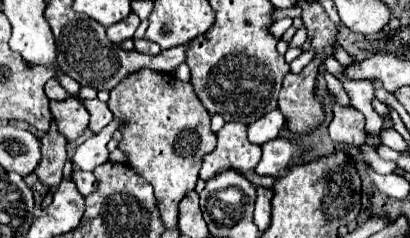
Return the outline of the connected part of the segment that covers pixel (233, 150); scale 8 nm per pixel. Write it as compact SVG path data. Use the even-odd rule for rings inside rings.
M228 122L222 126L218 136L218 146L214 152L204 156L204 164L200 170L200 178L208 182L220 170L238 170L248 172L254 170L260 162L260 146L252 144L246 136L248 126L240 122Z

